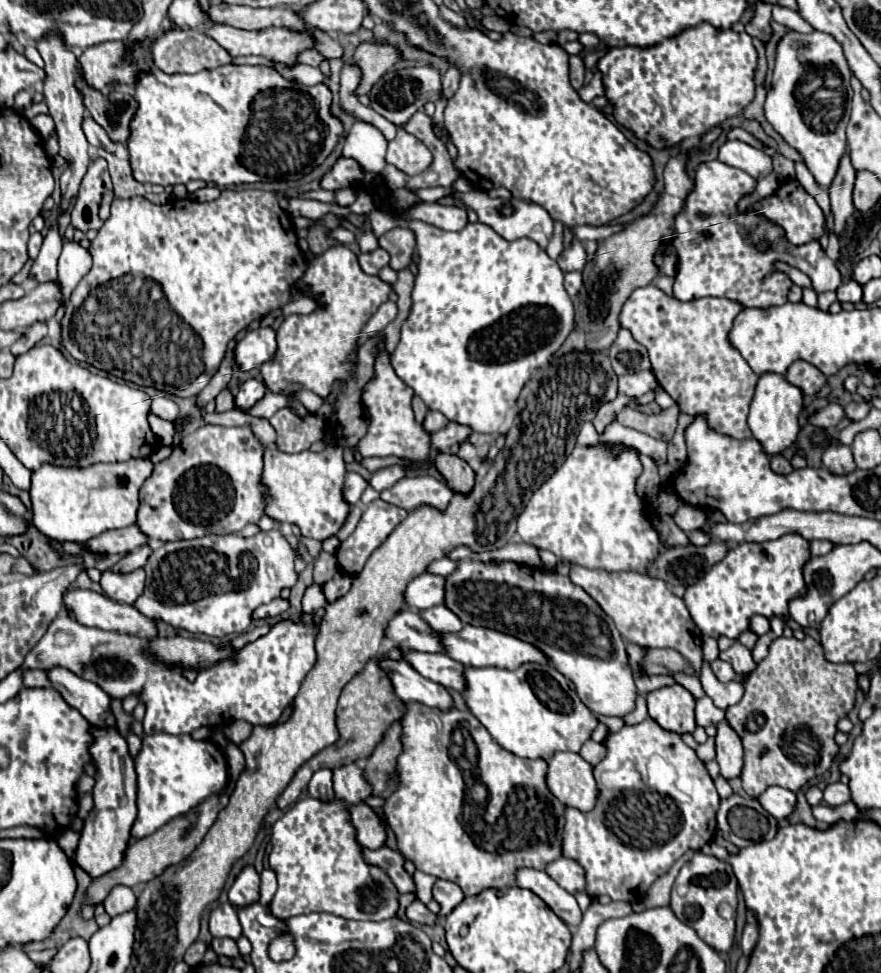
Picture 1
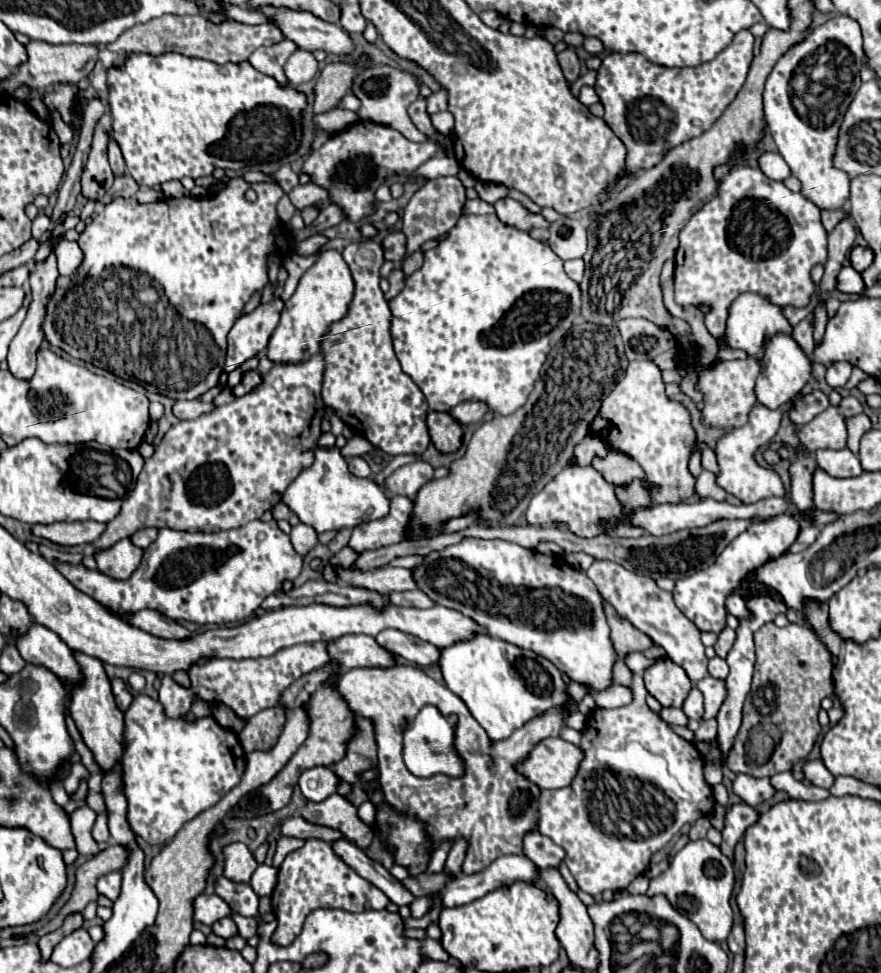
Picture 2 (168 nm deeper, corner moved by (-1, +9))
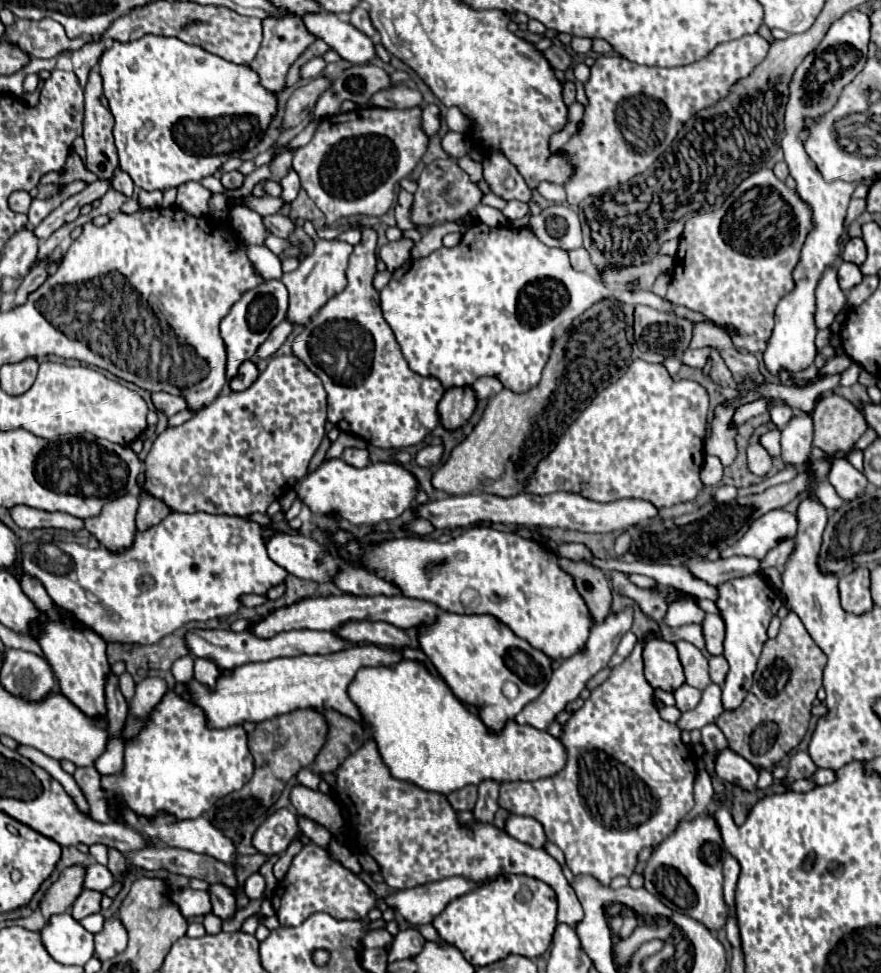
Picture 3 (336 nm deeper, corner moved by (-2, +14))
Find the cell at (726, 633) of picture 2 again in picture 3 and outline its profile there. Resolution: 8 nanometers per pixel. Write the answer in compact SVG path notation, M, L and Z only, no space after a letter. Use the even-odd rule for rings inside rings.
M707 615L703 621L703 633L707 641L707 651L711 655L723 655L723 641L725 641L725 623L719 615Z

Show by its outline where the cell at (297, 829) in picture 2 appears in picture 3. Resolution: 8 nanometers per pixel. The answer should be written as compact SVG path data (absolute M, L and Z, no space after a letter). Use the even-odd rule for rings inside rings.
M279 809L261 823L257 833L253 835L253 845L259 853L281 855L291 843L291 837L295 837L297 833L297 815L291 809Z

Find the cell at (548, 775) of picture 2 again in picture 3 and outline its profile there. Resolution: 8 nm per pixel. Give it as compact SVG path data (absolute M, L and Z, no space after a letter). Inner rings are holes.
M403 659L403 661L397 663L395 667L367 667L367 669L359 669L355 681L349 685L349 697L351 697L353 703L361 709L365 721L369 721L369 725L371 725L371 735L373 735L373 739L377 741L381 759L383 759L383 763L389 767L391 775L397 777L397 779L415 783L417 787L421 787L421 789L425 789L425 791L435 791L435 793L447 795L447 793L451 793L451 791L455 791L455 789L465 787L467 783L475 783L475 785L477 785L477 783L483 781L483 779L495 779L495 781L499 781L499 783L501 783L501 781L537 781L537 779L541 779L541 777L553 777L553 773L559 773L559 771L565 767L565 747L561 745L561 741L559 741L557 737L549 735L547 731L539 731L539 729L535 729L535 727L531 727L531 725L517 725L515 721L509 721L509 723L505 725L505 729L503 729L501 733L497 733L497 735L495 735L495 733L489 733L487 727L483 725L483 721L481 721L477 715L473 715L473 713L451 693L451 689L445 685L445 681L443 681L441 677L437 677L437 675L431 675L431 673L427 671L427 667L425 667L423 663L419 663L419 661Z

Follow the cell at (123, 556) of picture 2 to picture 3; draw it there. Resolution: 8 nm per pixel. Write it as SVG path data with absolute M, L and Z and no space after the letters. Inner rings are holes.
M127 493L125 497L105 503L101 515L85 521L85 529L97 537L101 547L113 549L113 553L117 553L117 549L129 549L129 545L133 545L133 533L137 533L137 507L139 497Z

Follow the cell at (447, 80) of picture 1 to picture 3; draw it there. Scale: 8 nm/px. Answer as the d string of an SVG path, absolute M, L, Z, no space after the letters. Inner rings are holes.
M429 103L423 107L423 131L431 137L433 133L439 131L441 125L441 113L435 103Z

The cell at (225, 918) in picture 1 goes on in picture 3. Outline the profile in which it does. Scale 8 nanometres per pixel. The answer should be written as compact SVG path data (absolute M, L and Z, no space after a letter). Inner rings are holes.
M187 887L187 889L177 889L177 891L169 893L169 897L179 905L181 913L187 919L205 917L211 913L211 901L209 901L207 891L195 891L195 889Z

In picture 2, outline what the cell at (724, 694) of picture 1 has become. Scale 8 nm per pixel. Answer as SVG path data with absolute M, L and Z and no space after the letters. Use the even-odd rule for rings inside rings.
M706 676L704 680L700 680L696 684L700 688L700 692L704 694L704 714L702 714L702 720L708 720L708 718L716 718L722 702L724 702L724 682L722 680L716 680L712 676Z

